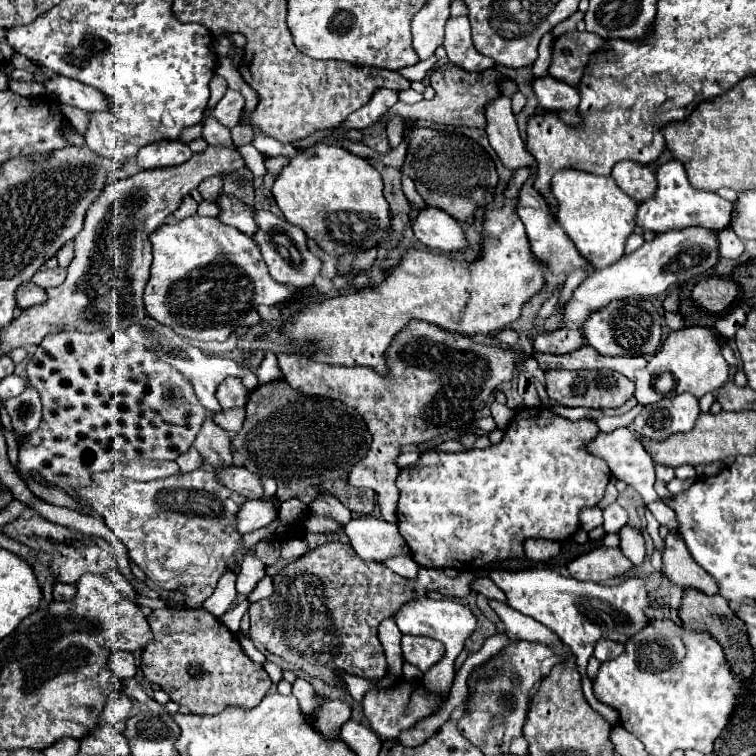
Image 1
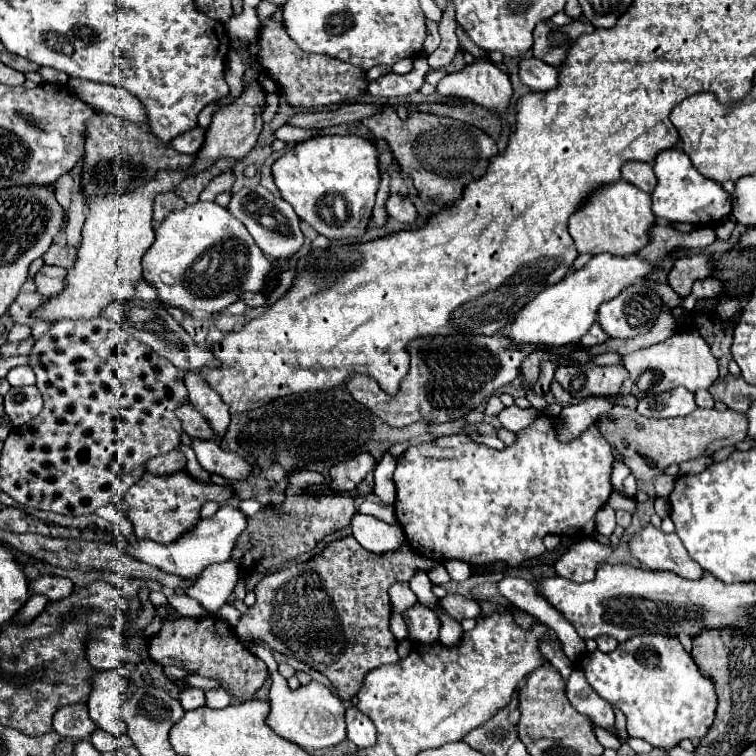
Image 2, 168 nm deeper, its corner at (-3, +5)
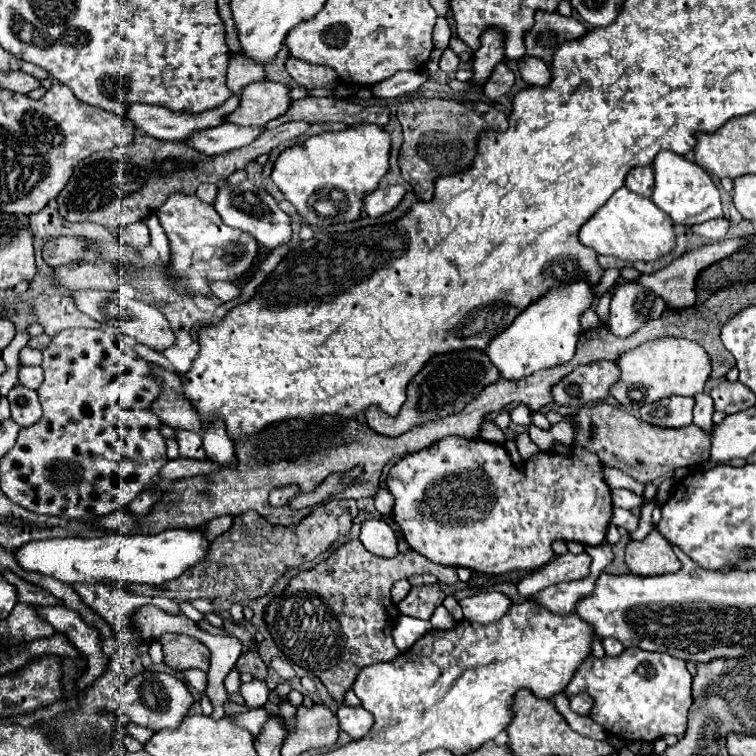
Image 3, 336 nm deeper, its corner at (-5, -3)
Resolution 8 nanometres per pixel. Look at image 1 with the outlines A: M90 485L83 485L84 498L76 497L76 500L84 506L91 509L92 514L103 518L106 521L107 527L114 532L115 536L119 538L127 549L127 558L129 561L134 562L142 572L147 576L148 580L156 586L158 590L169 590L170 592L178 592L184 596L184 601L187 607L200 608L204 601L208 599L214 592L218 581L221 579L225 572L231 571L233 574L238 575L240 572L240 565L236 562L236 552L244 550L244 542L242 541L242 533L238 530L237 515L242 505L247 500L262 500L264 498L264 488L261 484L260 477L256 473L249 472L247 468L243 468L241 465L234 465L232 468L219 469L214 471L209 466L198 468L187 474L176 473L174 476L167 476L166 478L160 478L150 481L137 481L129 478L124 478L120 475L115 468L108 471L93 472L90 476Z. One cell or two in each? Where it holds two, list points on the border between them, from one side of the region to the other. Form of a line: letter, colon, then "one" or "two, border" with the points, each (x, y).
A: two, border (217, 471), (217, 477), (226, 486), (247, 499)

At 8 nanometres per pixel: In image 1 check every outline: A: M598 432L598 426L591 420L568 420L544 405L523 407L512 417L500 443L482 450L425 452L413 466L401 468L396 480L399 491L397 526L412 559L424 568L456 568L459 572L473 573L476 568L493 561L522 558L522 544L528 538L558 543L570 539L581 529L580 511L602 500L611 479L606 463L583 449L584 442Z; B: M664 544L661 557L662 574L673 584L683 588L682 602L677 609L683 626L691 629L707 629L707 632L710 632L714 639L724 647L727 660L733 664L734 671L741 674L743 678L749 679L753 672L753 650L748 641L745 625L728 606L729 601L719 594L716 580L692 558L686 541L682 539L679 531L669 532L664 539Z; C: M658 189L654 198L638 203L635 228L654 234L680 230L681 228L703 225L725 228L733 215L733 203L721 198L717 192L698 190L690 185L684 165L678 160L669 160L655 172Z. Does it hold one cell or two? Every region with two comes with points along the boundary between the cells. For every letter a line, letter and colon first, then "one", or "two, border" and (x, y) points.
A: one
B: two, border (683, 588), (691, 586), (704, 593), (718, 593)
C: one

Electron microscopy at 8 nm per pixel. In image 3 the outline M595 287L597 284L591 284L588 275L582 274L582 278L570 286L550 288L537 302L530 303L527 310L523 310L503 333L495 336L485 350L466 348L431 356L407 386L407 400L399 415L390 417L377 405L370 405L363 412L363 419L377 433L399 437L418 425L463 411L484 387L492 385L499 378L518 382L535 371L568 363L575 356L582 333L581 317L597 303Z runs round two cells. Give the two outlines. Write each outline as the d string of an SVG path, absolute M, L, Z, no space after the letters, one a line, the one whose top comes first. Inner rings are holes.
M582 274L582 278L570 286L552 287L537 302L530 303L527 310L523 310L503 333L495 336L484 351L491 359L492 366L499 371L500 378L518 382L535 371L571 361L582 333L581 317L597 303L595 287L597 284L591 284L586 274Z
M466 348L441 353L431 356L419 373L413 376L407 386L407 400L401 407L399 415L390 417L377 405L370 405L362 417L375 432L387 437L399 437L418 425L444 419L463 411L463 408L471 403L484 387L492 385L499 378L499 371L492 366L491 359L484 350Z

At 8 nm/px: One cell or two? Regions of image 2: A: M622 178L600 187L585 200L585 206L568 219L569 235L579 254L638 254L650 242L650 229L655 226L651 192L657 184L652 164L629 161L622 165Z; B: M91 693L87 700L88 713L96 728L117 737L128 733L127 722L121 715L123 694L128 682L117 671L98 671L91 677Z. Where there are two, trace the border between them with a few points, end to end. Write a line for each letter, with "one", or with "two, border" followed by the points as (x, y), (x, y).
A: two, border (621, 178), (636, 186), (650, 193)
B: one

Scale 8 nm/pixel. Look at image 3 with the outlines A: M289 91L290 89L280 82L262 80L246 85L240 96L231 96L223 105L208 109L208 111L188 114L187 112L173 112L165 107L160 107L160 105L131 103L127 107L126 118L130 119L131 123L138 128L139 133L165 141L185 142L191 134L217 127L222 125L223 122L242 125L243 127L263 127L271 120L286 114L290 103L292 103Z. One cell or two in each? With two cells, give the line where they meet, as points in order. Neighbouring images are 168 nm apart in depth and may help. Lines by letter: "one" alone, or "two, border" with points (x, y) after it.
A: two, border (240, 96), (238, 106), (223, 119), (224, 121)

